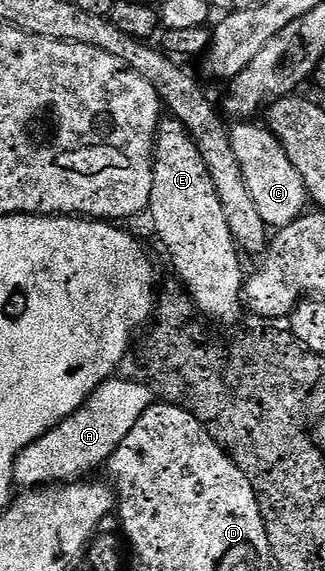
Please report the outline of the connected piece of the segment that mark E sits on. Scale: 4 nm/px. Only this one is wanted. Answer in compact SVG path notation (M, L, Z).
M165 120L160 123L153 147L153 183L147 214L153 217L153 230L165 245L173 261L174 272L189 289L192 304L204 317L220 317L224 324L235 321L241 310L243 312L243 287L247 279L244 273L241 275L241 258L237 255L239 244L233 238L227 216L223 216L223 204L219 204L217 189L207 172L207 164L182 122Z

